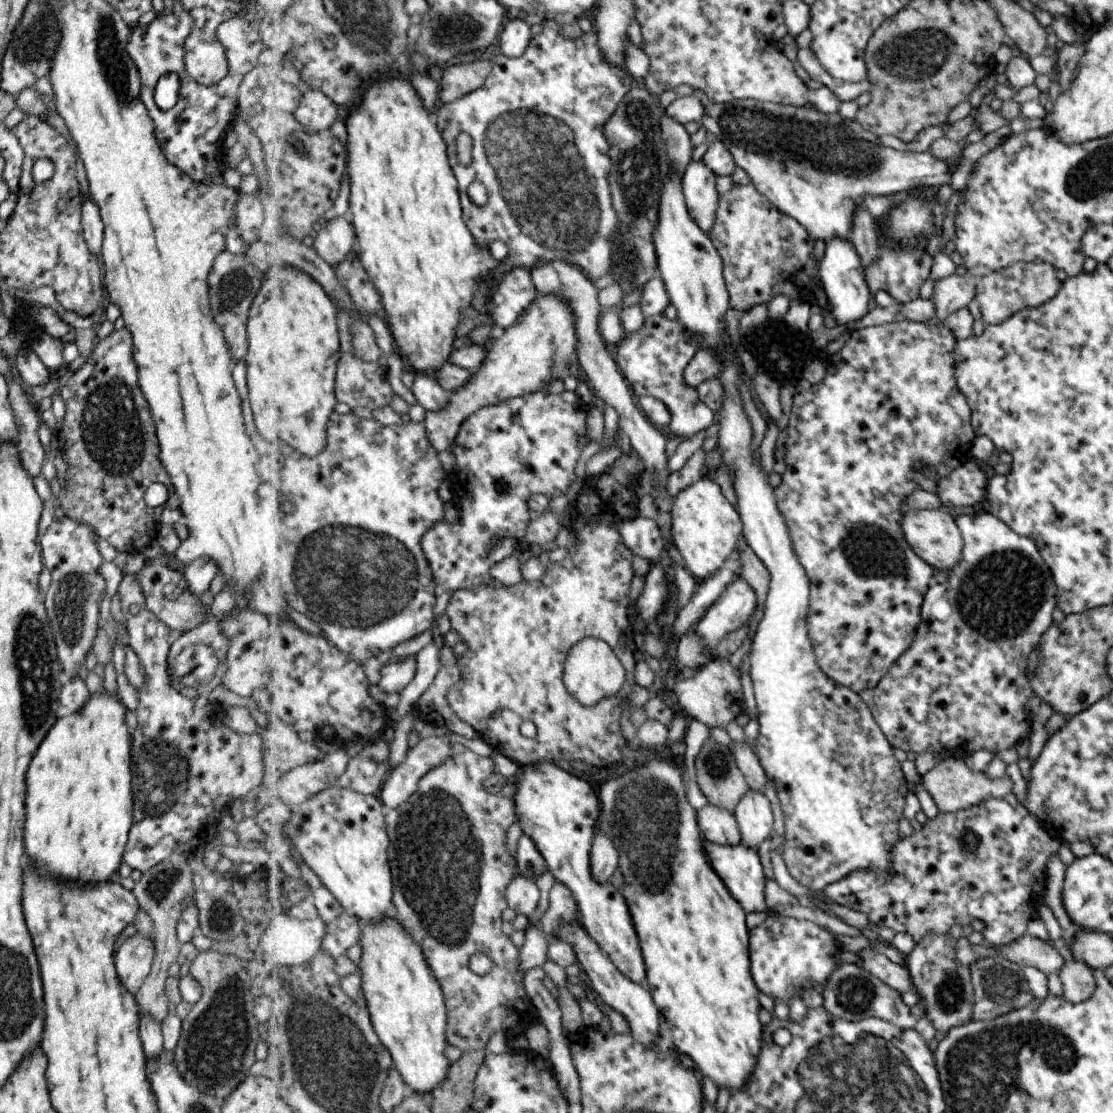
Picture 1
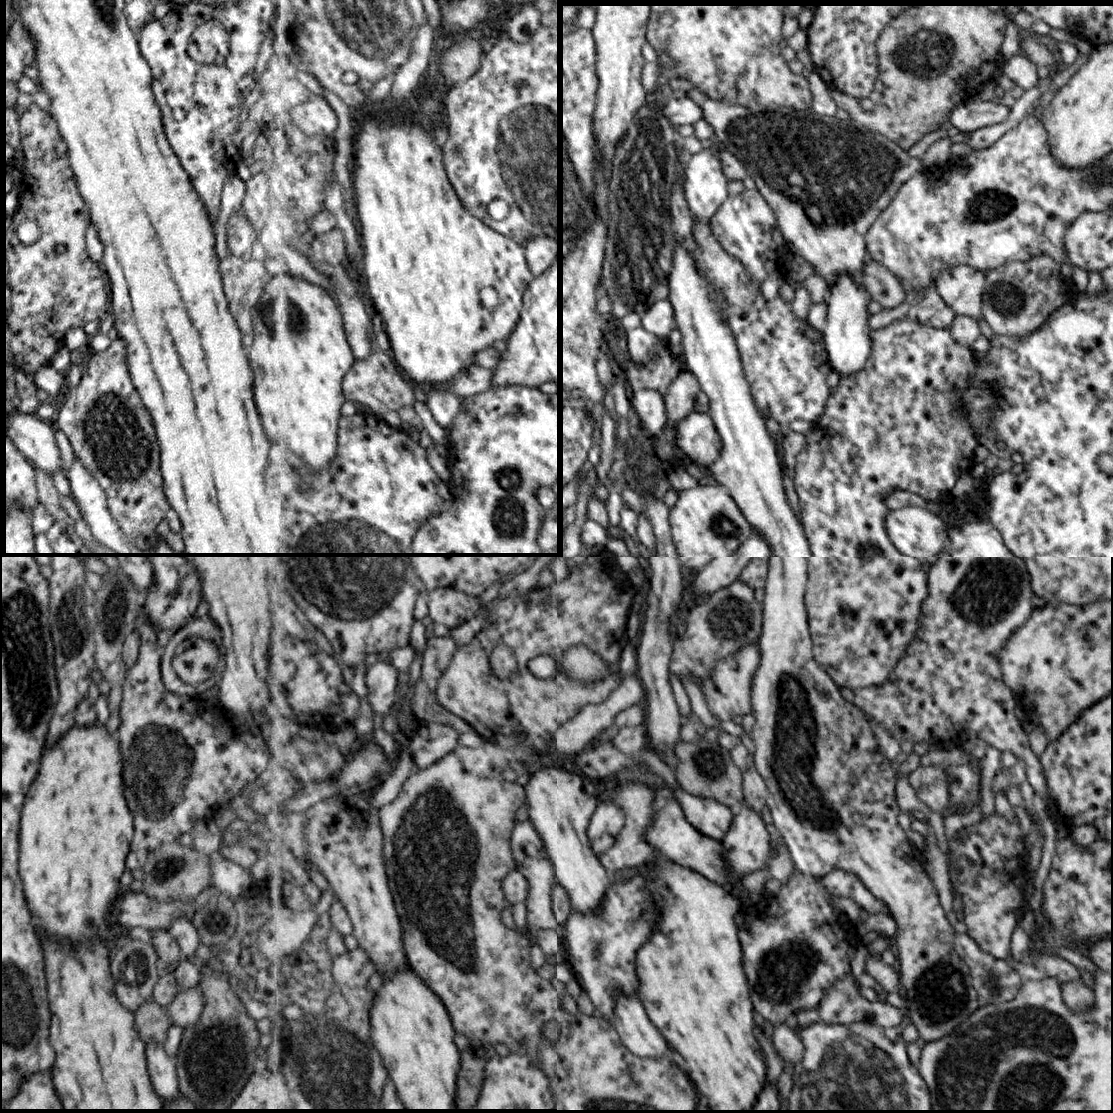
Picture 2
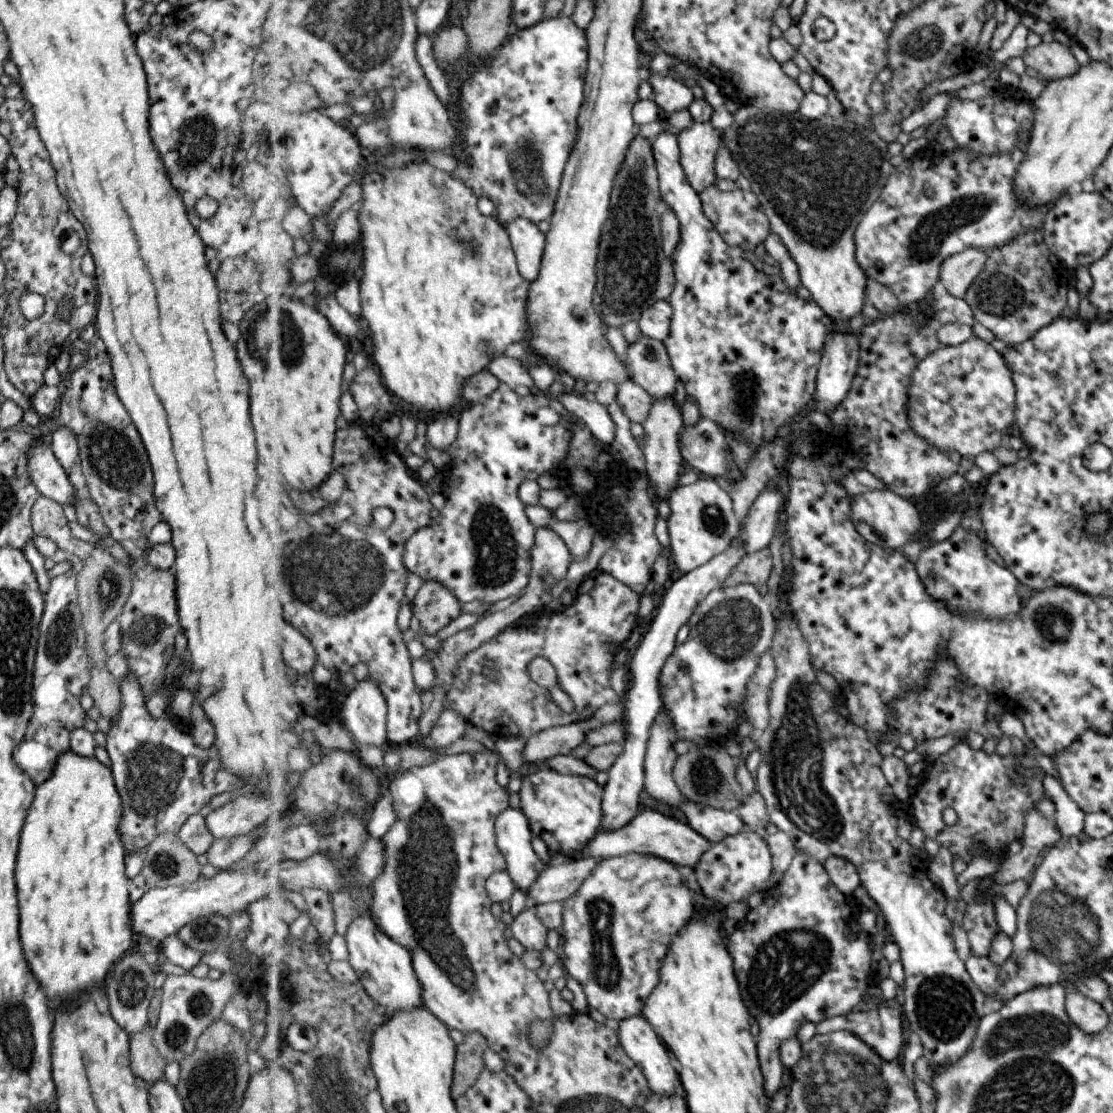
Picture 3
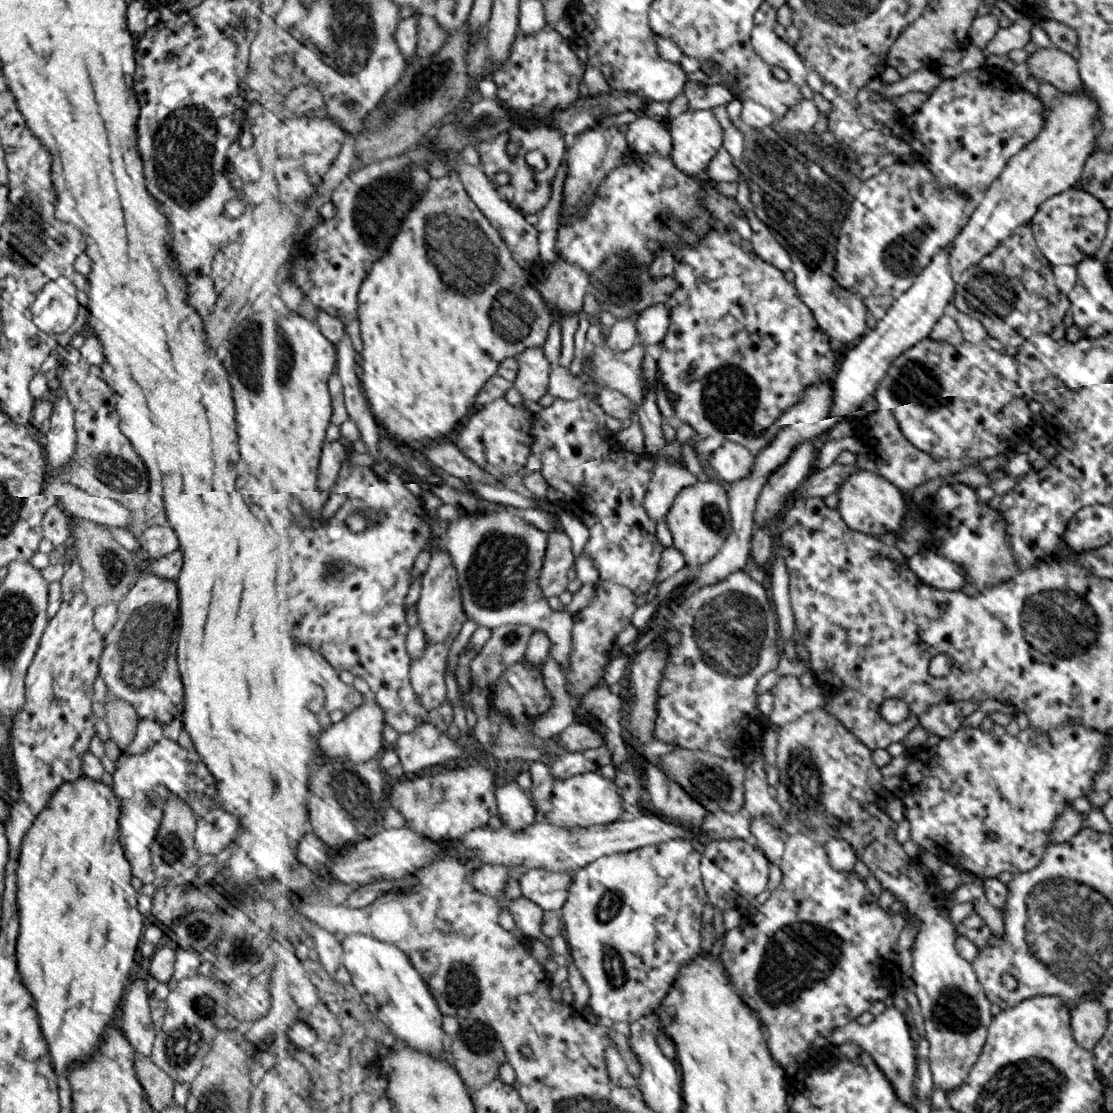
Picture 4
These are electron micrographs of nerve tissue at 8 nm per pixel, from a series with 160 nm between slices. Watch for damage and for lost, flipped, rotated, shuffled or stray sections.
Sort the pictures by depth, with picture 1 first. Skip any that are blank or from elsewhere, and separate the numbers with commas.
1, 2, 3, 4

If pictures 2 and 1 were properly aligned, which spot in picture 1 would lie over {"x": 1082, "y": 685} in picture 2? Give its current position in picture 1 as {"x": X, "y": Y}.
{"x": 1085, "y": 689}

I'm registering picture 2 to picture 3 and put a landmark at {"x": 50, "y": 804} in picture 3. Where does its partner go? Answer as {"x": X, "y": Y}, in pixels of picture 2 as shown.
{"x": 52, "y": 800}

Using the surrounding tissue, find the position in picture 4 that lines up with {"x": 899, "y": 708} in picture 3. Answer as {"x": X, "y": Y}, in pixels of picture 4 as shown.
{"x": 907, "y": 707}

